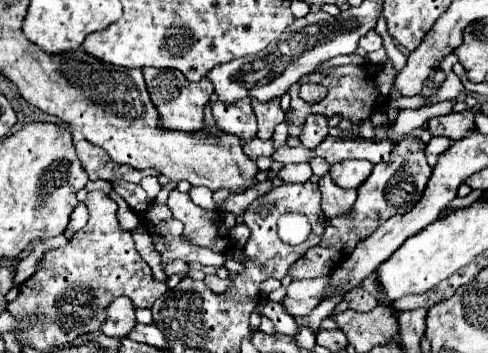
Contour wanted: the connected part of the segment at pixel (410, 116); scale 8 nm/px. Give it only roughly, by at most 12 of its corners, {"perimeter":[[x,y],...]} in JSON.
{"perimeter":[[451,101],[419,109],[403,109],[393,135],[405,139],[429,119],[453,111]]}

